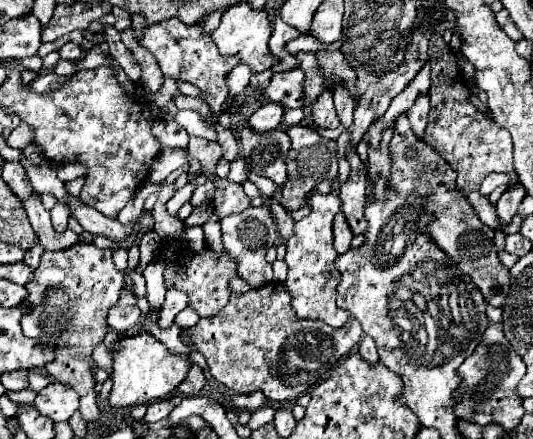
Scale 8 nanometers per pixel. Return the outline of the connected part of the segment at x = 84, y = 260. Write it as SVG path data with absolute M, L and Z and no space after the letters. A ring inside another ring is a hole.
M78 243L76 247L64 251L44 251L32 283L26 285L28 299L24 305L32 305L32 315L24 315L22 331L56 347L56 359L44 369L56 381L74 387L80 395L80 413L88 421L100 421L94 393L96 361L92 359L92 351L110 331L106 315L118 301L122 283L124 275L114 267L112 249L98 249L96 245Z

